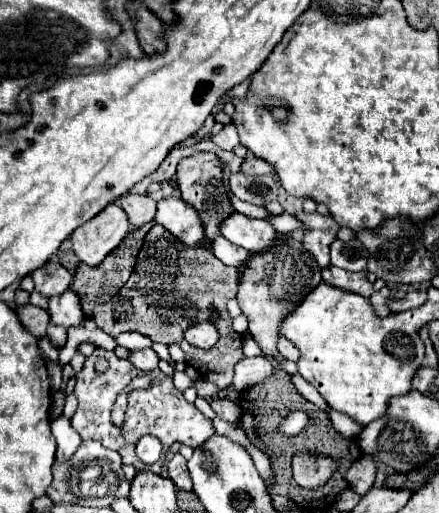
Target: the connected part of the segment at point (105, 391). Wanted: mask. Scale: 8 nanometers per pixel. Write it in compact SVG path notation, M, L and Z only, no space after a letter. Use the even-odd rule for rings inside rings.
M96 349L88 357L88 361L84 363L84 369L76 377L74 393L76 393L76 399L78 399L78 409L76 409L74 417L72 417L72 427L80 433L80 437L84 441L96 439L104 447L114 449L116 453L120 453L124 465L132 465L132 467L136 467L136 471L160 473L164 457L160 457L154 465L148 465L148 463L138 459L136 443L140 441L140 437L144 437L144 435L158 437L162 441L162 449L164 449L162 453L166 453L172 443L182 443L182 445L188 445L188 447L202 445L216 431L212 427L212 421L208 417L204 417L192 403L188 403L184 399L184 395L174 387L172 377L164 375L160 369L148 371L148 377L152 379L152 387L150 389L146 389L146 391L130 391L128 393L128 407L126 407L124 423L122 423L122 427L116 427L112 423L112 419L110 419L112 407L116 403L116 395L120 393L120 389L124 389L138 375L142 375L142 373L134 365L128 365L126 359L116 357L114 351ZM96 357L108 359L108 369L104 373L100 373L100 375L92 367Z

